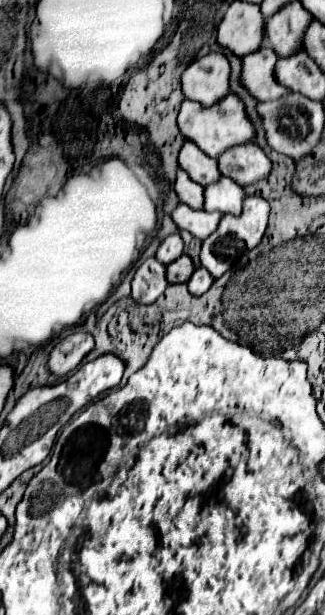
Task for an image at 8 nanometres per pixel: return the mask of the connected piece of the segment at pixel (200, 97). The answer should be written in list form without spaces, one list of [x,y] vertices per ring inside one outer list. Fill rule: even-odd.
[[[207,54],[195,60],[181,76],[183,94],[201,106],[213,106],[229,94],[229,62],[223,54]]]

